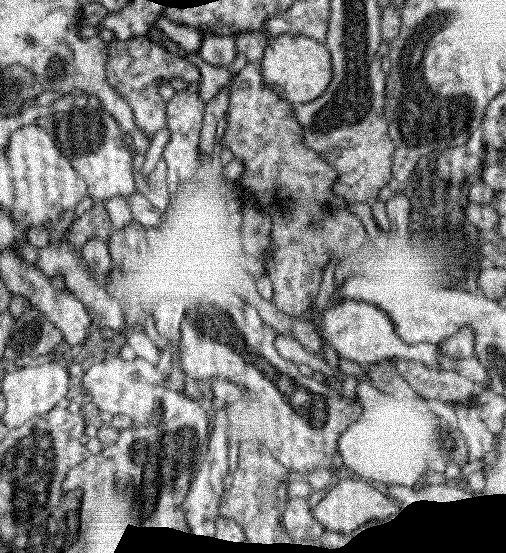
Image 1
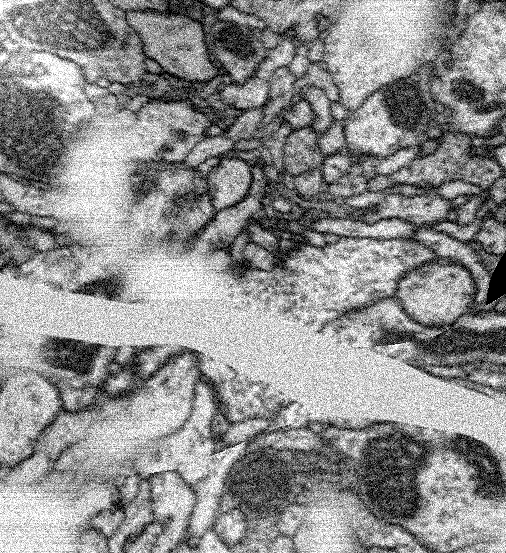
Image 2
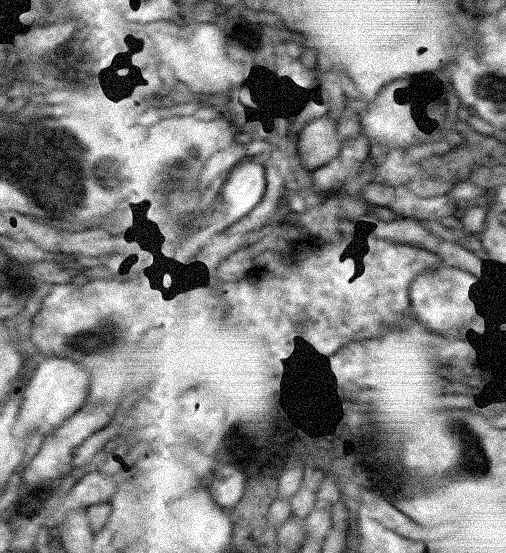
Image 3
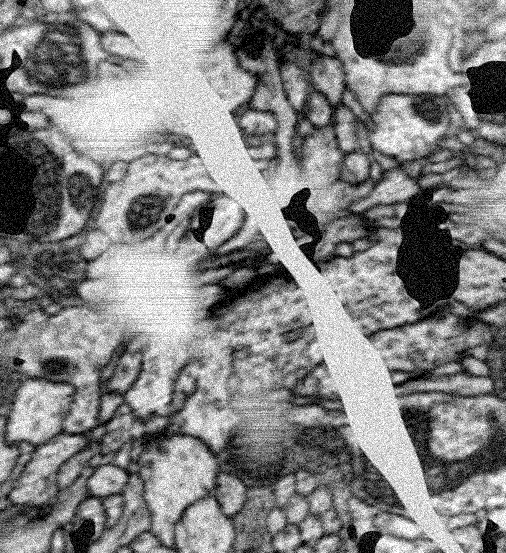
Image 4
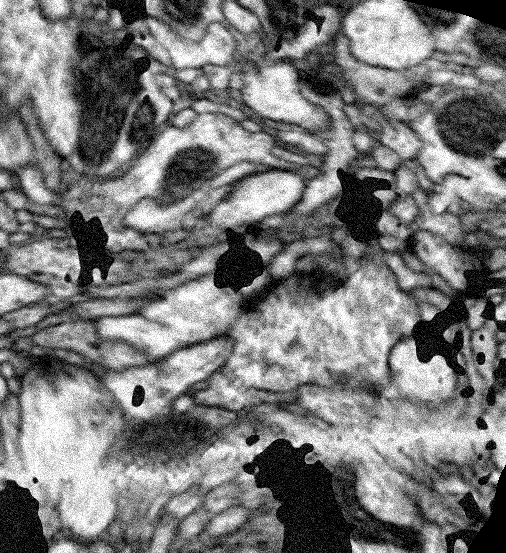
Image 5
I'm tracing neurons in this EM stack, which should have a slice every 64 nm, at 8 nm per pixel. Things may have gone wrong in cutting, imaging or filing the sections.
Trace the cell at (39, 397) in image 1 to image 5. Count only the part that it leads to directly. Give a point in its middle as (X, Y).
(274, 95)

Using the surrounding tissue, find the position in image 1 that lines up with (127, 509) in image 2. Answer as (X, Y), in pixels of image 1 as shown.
(474, 386)

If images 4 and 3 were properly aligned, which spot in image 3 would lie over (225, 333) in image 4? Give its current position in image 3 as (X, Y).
(266, 296)

